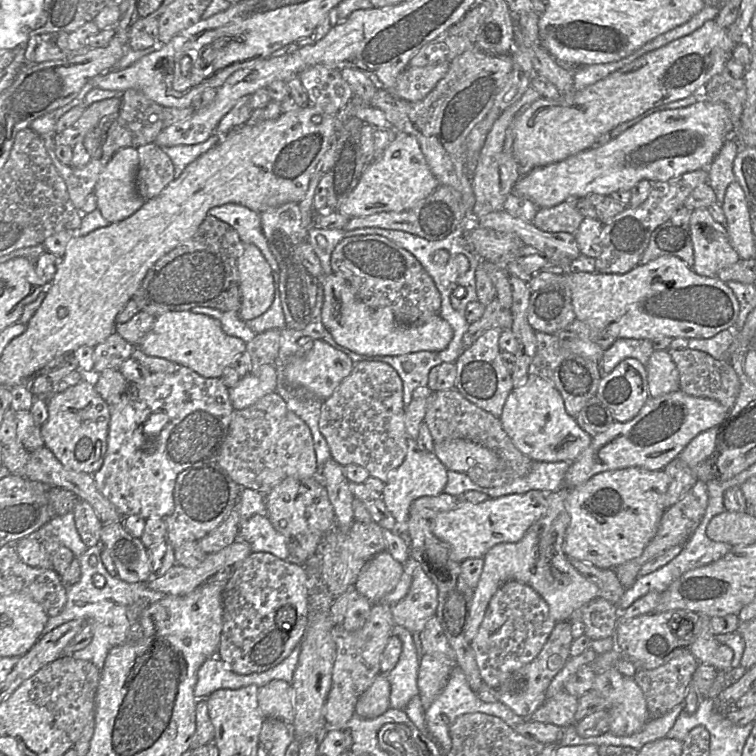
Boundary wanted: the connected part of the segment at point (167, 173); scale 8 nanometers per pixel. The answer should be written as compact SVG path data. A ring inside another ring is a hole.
M155 142L140 146L137 150L136 190L147 201L157 197L175 179L175 167L171 158Z

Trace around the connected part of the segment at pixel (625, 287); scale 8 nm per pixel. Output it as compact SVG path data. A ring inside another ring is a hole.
M661 256L647 264L637 265L623 274L616 273L575 273L569 270L543 268L531 277L530 289L535 292L557 275L564 274L571 290L571 300L576 319L584 322L592 330L606 332L615 338L635 338L653 340L659 337L670 338L712 338L727 329L736 330L739 315L739 302L727 283L717 276L701 276L676 256Z

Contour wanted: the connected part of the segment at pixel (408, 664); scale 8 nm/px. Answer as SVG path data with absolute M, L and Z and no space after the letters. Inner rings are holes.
M395 625L393 635L400 639L402 652L396 666L386 675L391 686L390 707L404 710L410 700L419 694L419 660L411 632Z

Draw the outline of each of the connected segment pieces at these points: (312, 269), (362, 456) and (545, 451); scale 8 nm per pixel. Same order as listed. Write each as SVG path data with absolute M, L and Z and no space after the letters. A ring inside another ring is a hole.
M307 240L297 247L297 257L307 273L319 279L324 296L322 323L338 345L365 356L398 356L419 351L440 352L450 344L453 329L439 315L432 316L421 325L399 323L390 308L371 308L364 304L343 277L333 273L324 275L319 258Z
M361 361L354 364L349 376L341 382L338 388L328 399L323 401L320 409L319 430L326 439L331 452L331 457L335 462L341 466L346 466L348 464L360 465L369 472L371 477L377 478L386 483L389 473L401 465L407 453L408 441L404 424L404 412L405 406L403 403L403 382L396 370L389 364L381 361Z
M530 374L523 384L510 392L499 419L514 446L534 461L572 462L592 441L592 436L567 413L563 398L553 383Z

